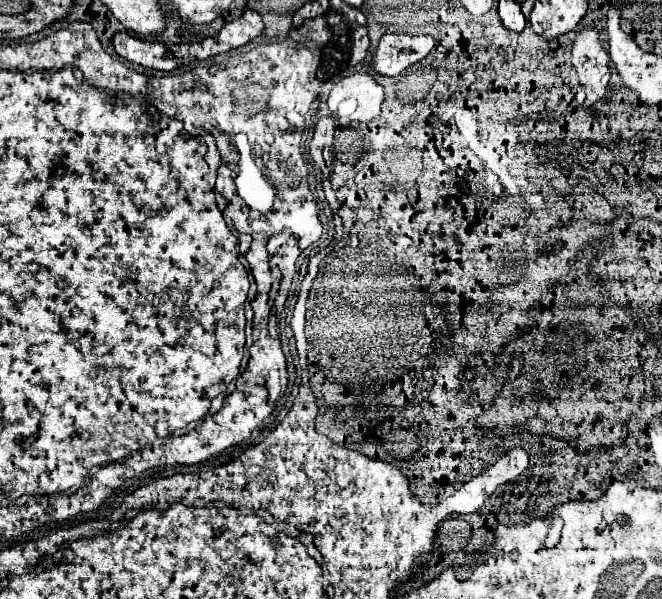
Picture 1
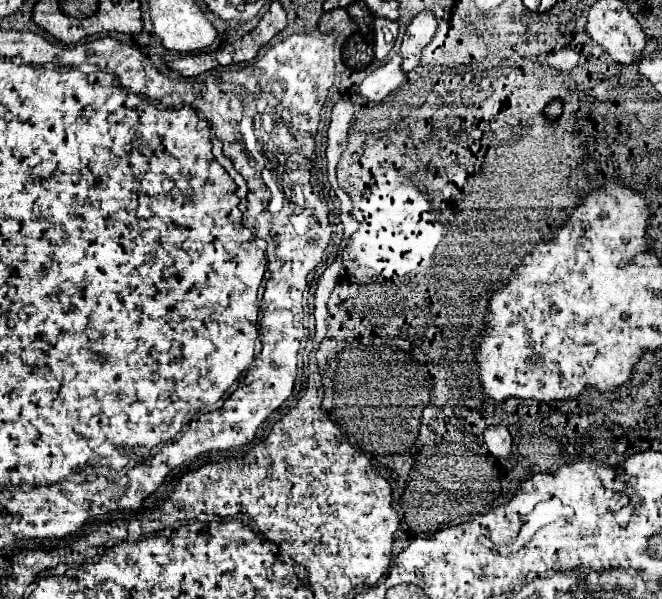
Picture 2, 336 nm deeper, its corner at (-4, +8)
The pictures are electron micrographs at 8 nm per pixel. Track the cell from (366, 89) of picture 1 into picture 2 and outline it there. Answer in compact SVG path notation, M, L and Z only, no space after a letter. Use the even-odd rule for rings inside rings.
M396 54L386 64L382 64L372 74L368 74L360 84L360 96L372 102L384 100L404 80L404 72L400 64L402 64L402 56Z

